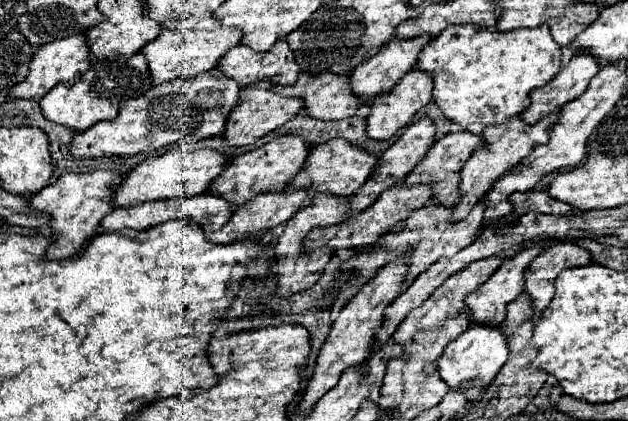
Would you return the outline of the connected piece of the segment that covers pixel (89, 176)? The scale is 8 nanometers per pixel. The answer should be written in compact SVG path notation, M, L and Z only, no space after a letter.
M91 171L91 173L63 173L55 183L47 185L41 189L37 195L31 197L31 207L51 213L53 221L53 237L57 239L53 245L49 245L47 259L67 259L77 255L85 241L89 241L95 233L97 227L101 225L103 217L109 215L115 205L113 205L113 195L115 195L115 181L123 181L123 175L117 175L115 171Z

